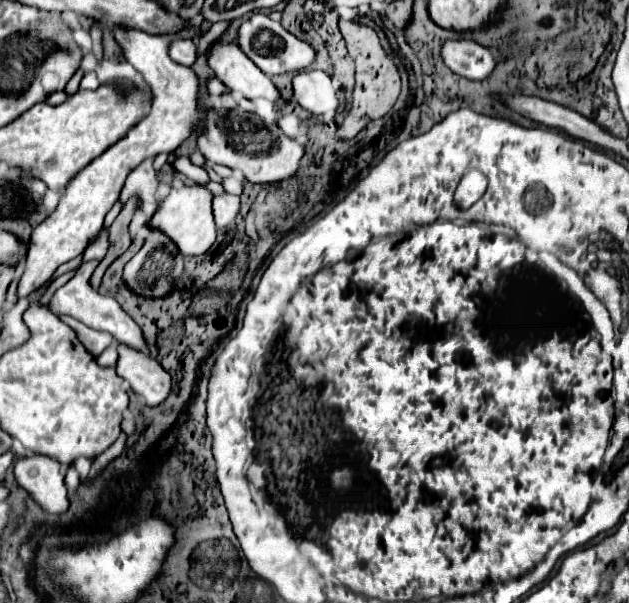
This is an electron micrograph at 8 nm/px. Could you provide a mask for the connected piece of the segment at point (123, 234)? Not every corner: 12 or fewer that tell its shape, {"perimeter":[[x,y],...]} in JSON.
{"perimeter":[[131,198],[109,226],[109,250],[89,284],[99,288],[107,266],[129,248],[129,222],[139,198]]}

